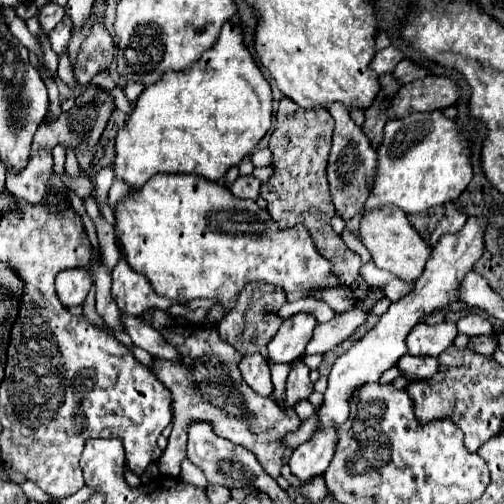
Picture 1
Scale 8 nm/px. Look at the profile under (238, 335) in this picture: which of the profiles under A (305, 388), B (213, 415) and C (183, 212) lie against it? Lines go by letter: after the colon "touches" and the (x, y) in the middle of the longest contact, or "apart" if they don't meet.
A: apart
B: touches (228, 341)
C: touches (263, 282)

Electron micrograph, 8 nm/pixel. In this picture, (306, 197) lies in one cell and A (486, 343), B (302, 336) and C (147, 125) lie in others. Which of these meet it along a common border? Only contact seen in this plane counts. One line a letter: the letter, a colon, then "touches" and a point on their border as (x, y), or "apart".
A: apart
B: apart
C: touches (272, 119)

